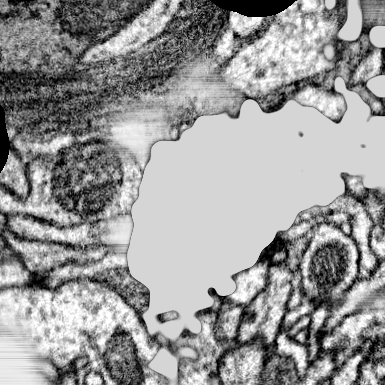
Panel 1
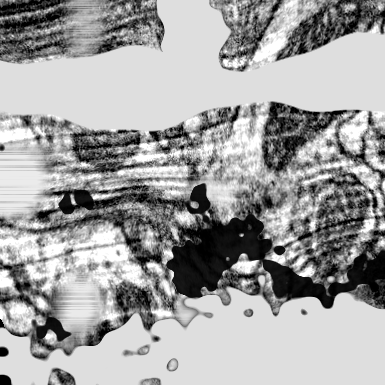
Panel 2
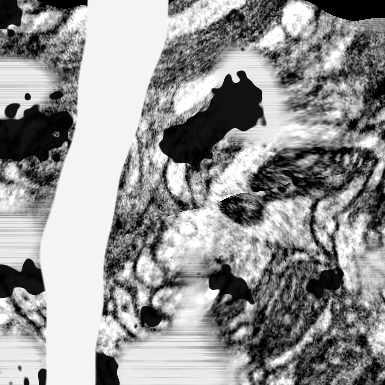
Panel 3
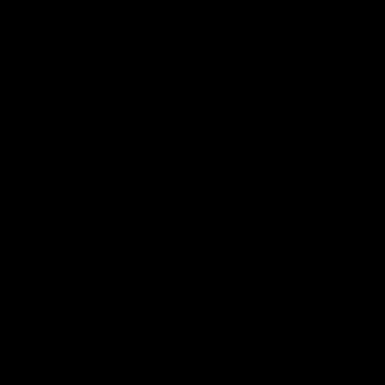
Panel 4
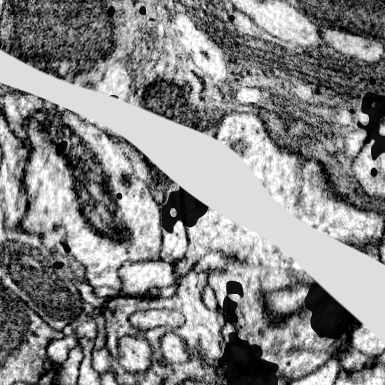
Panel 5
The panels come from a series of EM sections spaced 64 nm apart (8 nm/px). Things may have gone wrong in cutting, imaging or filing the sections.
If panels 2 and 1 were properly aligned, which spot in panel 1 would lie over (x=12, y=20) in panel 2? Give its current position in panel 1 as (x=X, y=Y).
(x=13, y=98)

